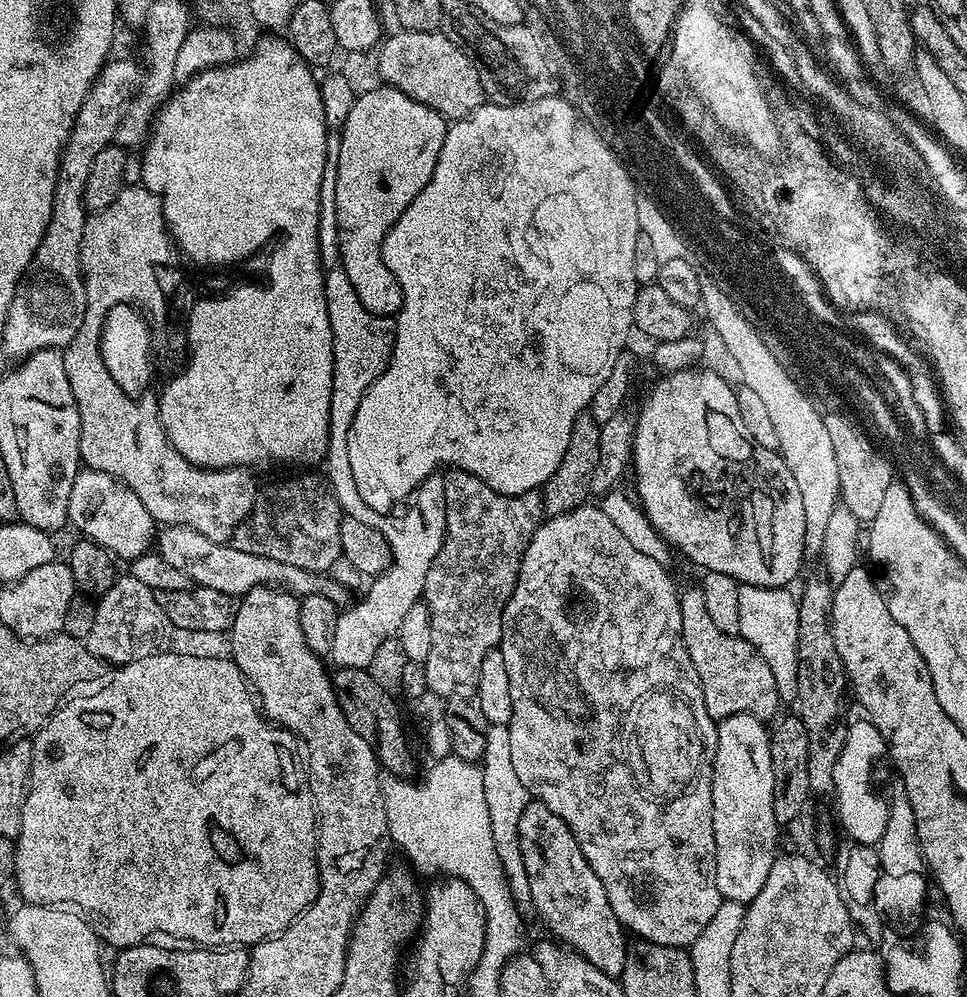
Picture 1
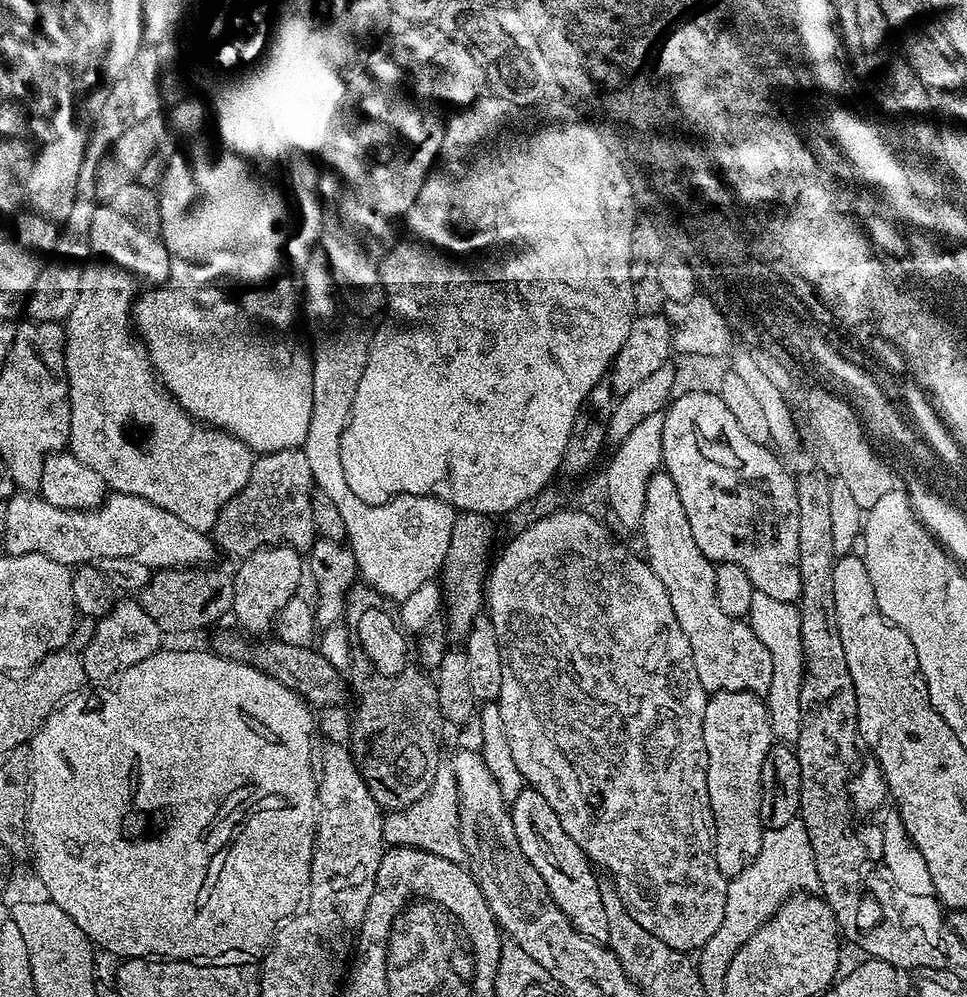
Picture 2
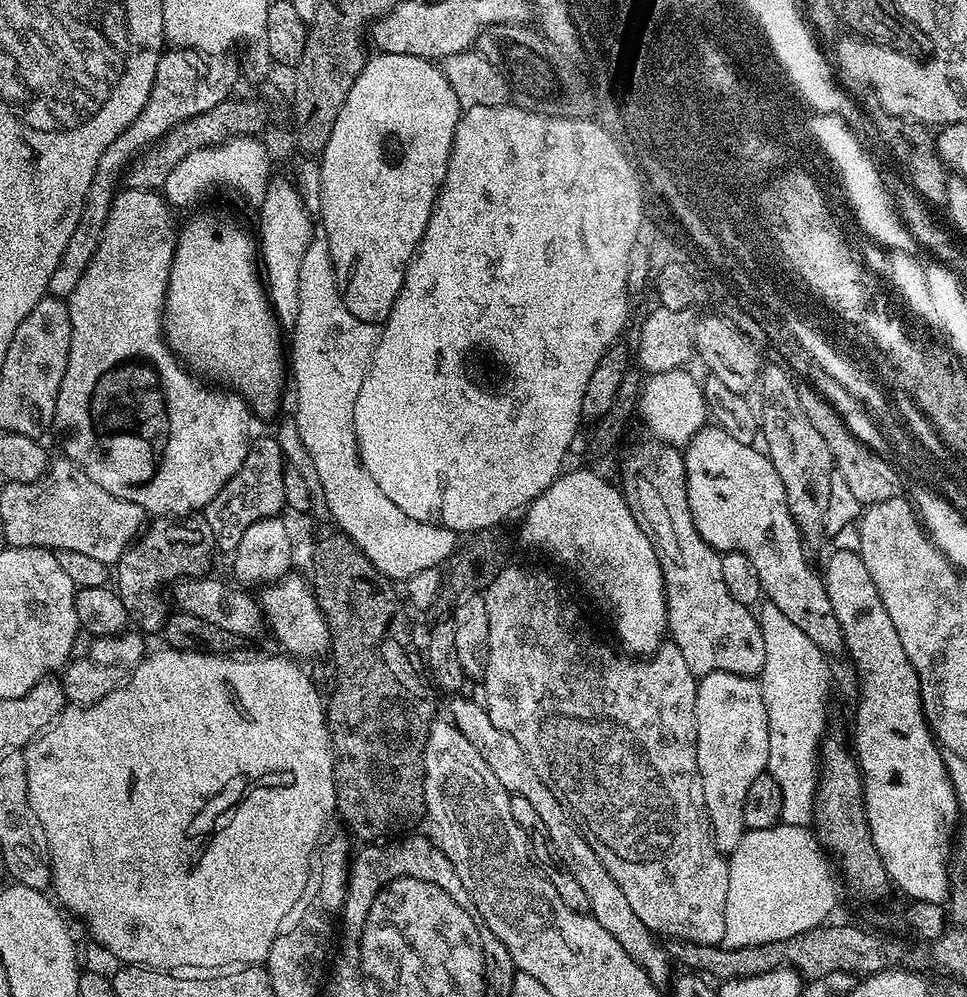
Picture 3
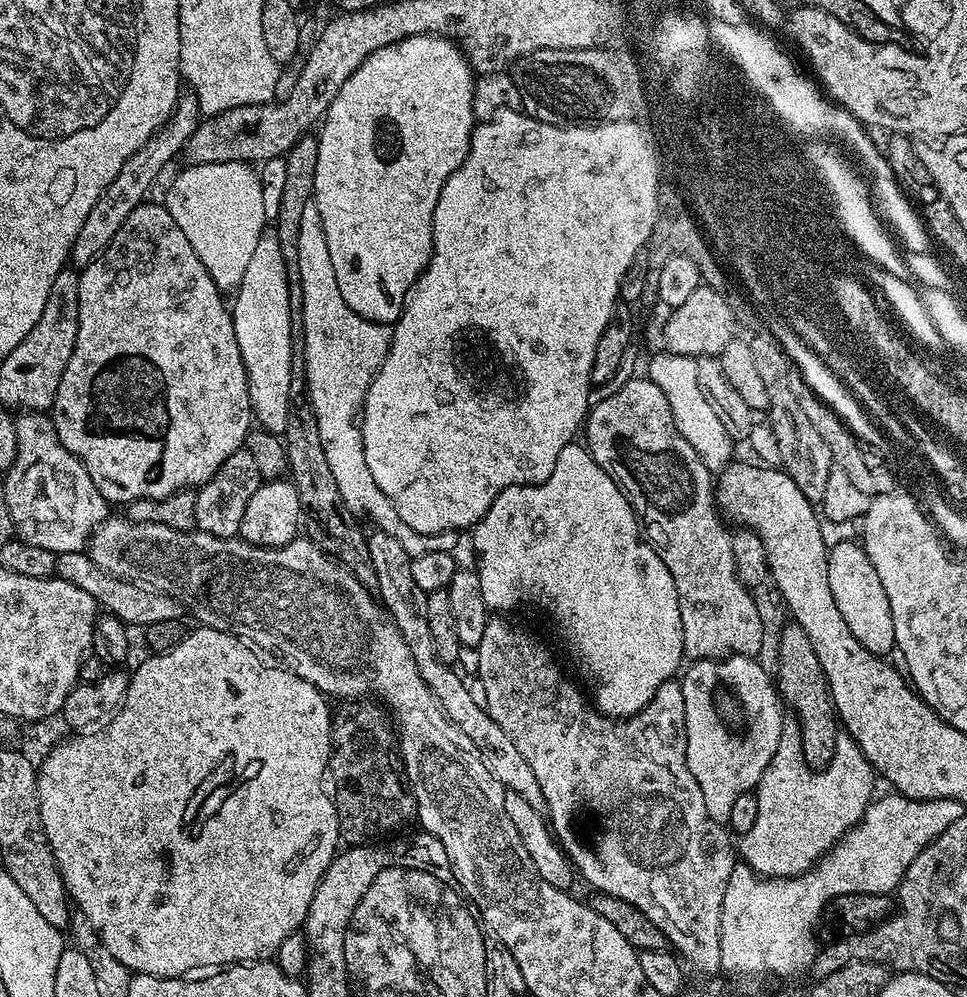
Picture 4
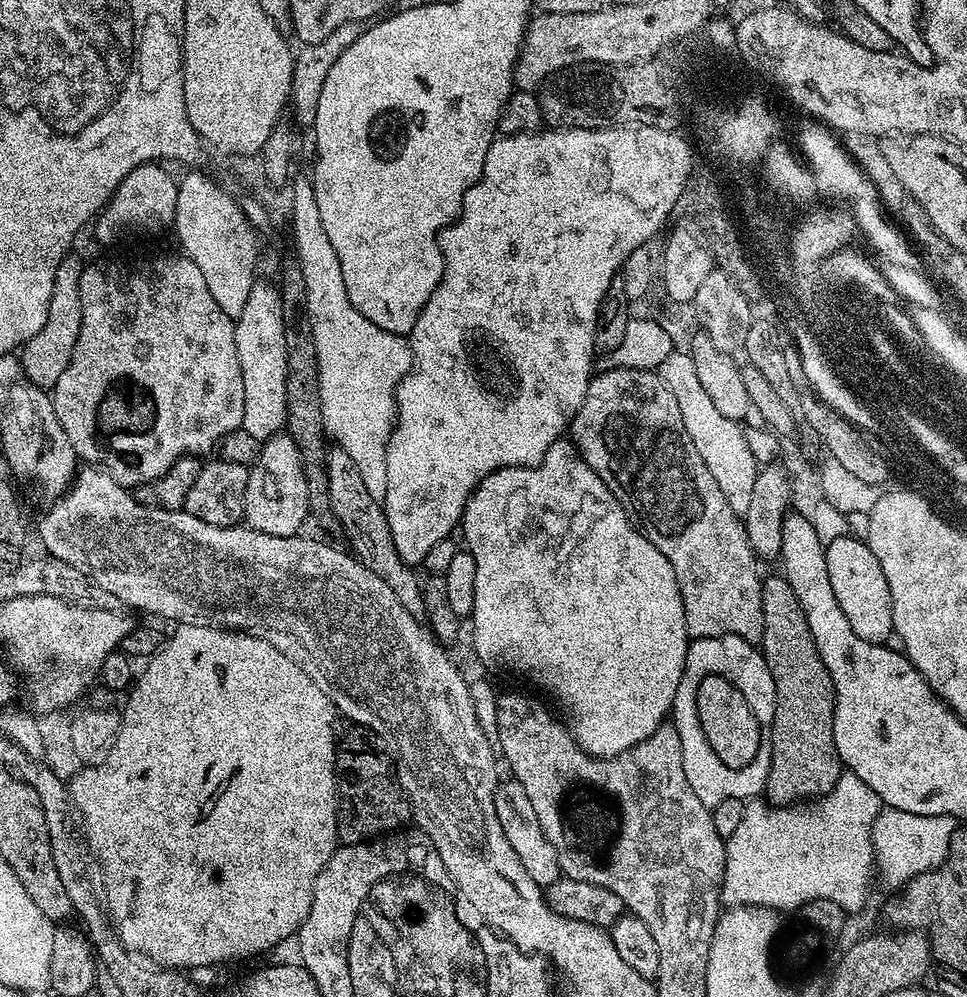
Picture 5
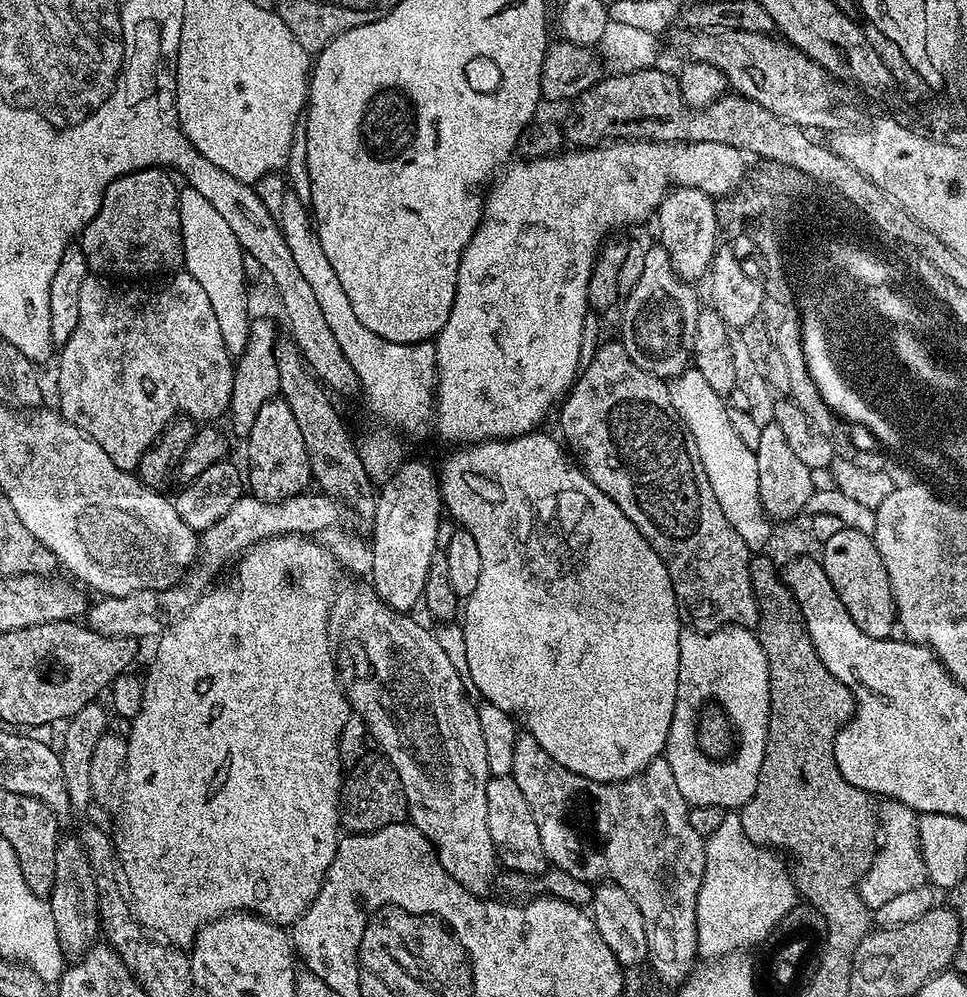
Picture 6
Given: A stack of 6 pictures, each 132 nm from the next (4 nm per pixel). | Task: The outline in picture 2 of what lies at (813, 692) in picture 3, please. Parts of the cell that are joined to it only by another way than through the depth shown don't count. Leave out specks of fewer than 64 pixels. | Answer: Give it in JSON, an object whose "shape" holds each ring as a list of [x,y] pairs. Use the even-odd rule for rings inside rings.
{"shape":[[[753,591],[752,608],[746,619],[752,625],[754,634],[758,634],[762,646],[770,650],[770,658],[774,662],[774,675],[770,678],[770,690],[766,694],[772,735],[780,742],[795,742],[799,736],[799,691],[804,681],[800,609],[796,604],[770,598],[770,594]]]}

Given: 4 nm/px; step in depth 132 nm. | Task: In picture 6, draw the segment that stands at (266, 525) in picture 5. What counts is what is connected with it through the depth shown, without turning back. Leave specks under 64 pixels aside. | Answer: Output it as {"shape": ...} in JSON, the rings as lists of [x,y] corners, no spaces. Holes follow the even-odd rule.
{"shape":[[[283,398],[266,402],[266,406],[258,410],[258,418],[254,418],[254,430],[250,430],[246,444],[248,444],[246,484],[251,495],[260,500],[275,502],[309,491],[314,477],[310,470],[310,458],[306,454],[306,442],[302,442],[298,421]]]}

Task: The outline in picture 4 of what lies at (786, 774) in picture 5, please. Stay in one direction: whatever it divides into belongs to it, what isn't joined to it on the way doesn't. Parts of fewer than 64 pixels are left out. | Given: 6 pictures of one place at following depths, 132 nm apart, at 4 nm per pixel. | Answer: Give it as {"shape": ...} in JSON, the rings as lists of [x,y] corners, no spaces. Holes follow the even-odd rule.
{"shape":[[[788,622],[779,629],[780,641],[776,644],[776,672],[774,668],[774,683],[779,691],[780,699],[785,705],[792,707],[795,723],[800,725],[800,741],[804,751],[804,761],[808,767],[823,770],[828,767],[836,752],[836,737],[838,735],[838,717],[836,707],[832,705],[832,695],[826,682],[826,674],[822,670],[822,662],[818,662],[818,654],[814,654],[814,646],[810,646],[810,638],[806,638],[806,630],[795,622]]]}

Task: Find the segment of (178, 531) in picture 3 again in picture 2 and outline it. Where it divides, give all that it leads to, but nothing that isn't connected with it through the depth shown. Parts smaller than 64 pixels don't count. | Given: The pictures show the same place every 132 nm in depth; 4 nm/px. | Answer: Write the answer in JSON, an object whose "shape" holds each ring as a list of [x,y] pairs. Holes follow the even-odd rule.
{"shape":[[[216,567],[162,568],[153,571],[148,585],[138,594],[138,599],[146,614],[154,618],[161,633],[196,632],[199,628],[208,627],[211,629],[221,623],[219,620],[224,615],[227,617],[231,613],[234,602],[233,573]]]}

